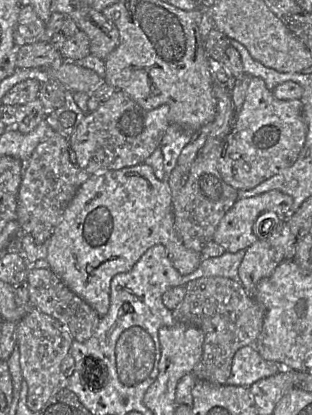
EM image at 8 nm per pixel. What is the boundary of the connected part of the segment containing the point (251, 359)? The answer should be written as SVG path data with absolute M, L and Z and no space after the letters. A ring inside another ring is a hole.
M254 345L237 350L233 356L231 374L225 385L250 387L260 379L270 377L280 370L280 366L262 358Z

